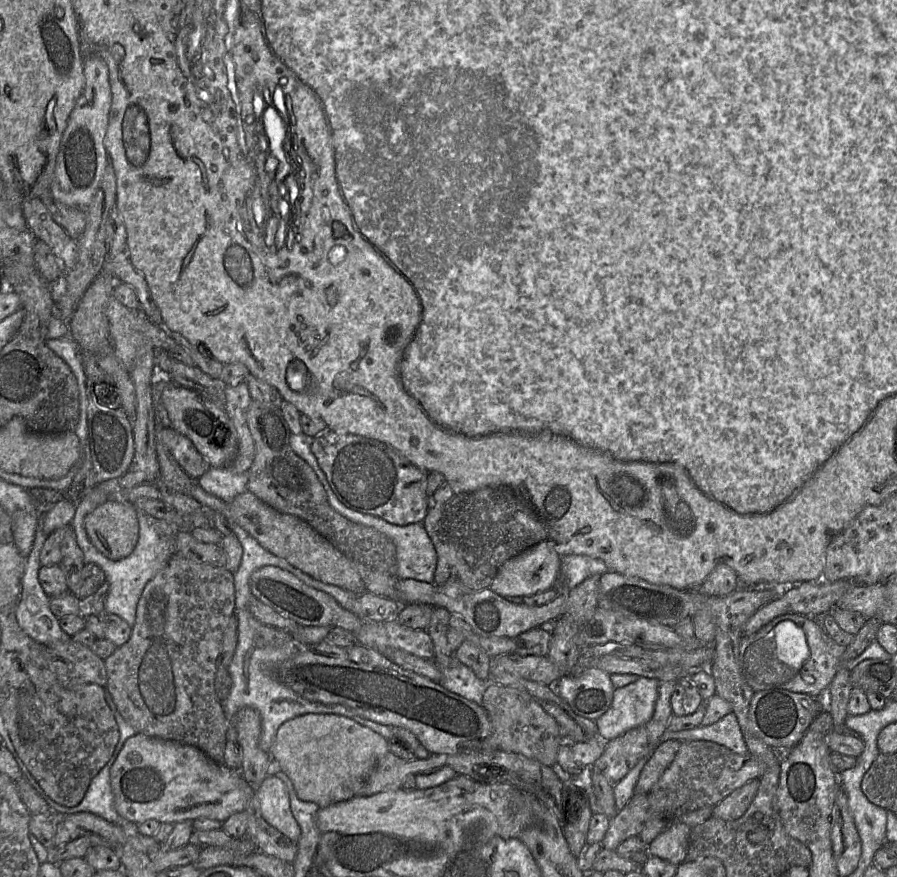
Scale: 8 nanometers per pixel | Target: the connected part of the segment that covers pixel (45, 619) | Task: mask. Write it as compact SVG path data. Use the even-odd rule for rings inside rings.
M40 518L32 548L26 557L26 567L21 580L21 596L16 610L16 620L19 628L41 644L66 641L70 638L70 636L60 628L59 618L57 618L50 609L50 597L44 592L38 581L38 571L41 567L40 551L47 536L48 535L41 529Z

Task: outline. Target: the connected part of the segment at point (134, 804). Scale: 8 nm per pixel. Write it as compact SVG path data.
M137 733L125 741L110 770L115 809L120 816L136 824L152 819L172 824L198 818L224 822L232 814L245 810L246 801L240 789L241 777L240 771L213 761L195 746L142 733Z

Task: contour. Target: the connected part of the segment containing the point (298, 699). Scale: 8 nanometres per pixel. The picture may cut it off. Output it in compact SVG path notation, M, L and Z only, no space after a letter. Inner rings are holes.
M197 481L193 483L187 494L208 510L221 512L225 516L231 532L235 534L243 548L240 566L237 571L233 573L233 581L235 587L235 615L238 621L238 643L228 667L228 672L231 678L230 690L227 697L222 702L223 711L229 721L229 727L227 730L227 741L236 742L237 732L235 728L230 725L230 720L240 709L245 707L253 708L259 713L262 729L259 745L262 750L268 753L270 752L276 732L279 727L287 720L304 714L334 714L346 717L356 722L357 724L369 728L377 734L380 734L387 741L390 740L394 735L394 726L381 725L371 720L364 719L354 714L348 707L344 705L325 705L318 702L308 701L295 693L290 688L280 684L271 677L271 667L279 662L289 659L299 651L300 644L294 641L293 636L291 640L289 640L287 643L284 643L284 645L282 646L267 646L259 648L254 645L253 638L256 631L263 625L267 626L255 619L249 611L249 603L253 596L249 586L249 579L253 571L258 568L261 568L263 566L275 566L286 570L295 575L306 585L330 595L344 609L350 611L354 615L357 595L354 595L353 593L348 592L338 586L326 584L324 582L316 580L313 577L302 572L301 570L293 567L284 559L275 556L267 549L263 548L255 538L253 538L248 532L246 532L242 527L235 523L230 514L228 503L225 503L219 498L207 493L198 484Z

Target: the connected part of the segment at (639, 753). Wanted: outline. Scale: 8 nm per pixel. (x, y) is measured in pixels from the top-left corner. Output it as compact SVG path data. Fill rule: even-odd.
M660 681L654 713L647 723L606 741L602 755L591 767L591 770L604 775L613 788L641 759L650 757L660 744L662 735L667 730L669 720L673 716L671 696L676 683L677 681Z

